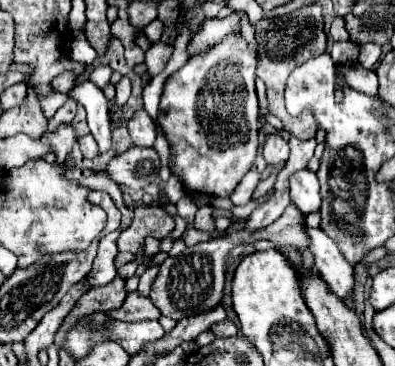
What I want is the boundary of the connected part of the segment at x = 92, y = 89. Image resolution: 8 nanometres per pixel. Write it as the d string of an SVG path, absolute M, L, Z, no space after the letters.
M82 80L80 84L74 84L74 88L70 88L66 94L84 106L90 132L96 138L100 152L106 152L110 148L110 108L102 90L96 84Z

